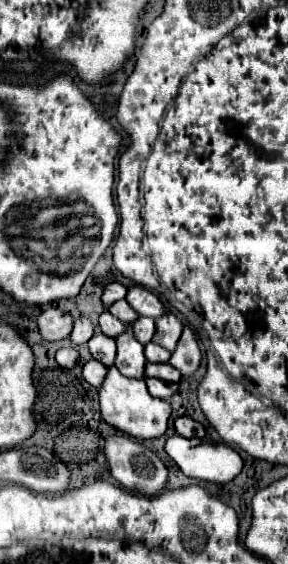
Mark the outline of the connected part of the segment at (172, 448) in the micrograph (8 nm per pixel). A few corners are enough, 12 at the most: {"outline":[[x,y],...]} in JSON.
{"outline":[[172,435],[164,449],[184,475],[228,483],[242,471],[226,443]]}

